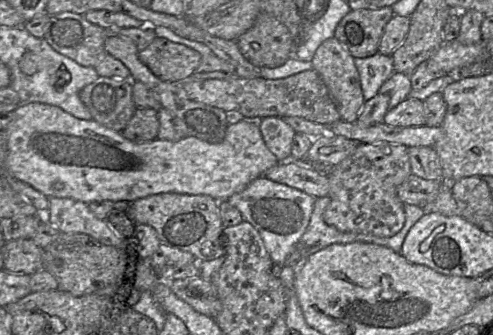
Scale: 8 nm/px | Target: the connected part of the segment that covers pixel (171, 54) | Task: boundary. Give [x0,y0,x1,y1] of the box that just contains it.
[139,38,204,83]

